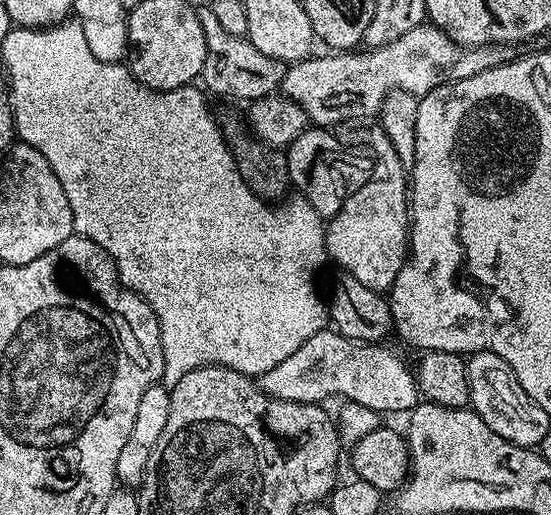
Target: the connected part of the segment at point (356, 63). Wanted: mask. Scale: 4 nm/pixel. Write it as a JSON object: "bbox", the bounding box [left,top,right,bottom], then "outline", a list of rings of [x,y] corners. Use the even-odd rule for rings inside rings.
{"bbox":[279,21,509,129],"outline":[[[426,21],[403,33],[399,41],[383,47],[325,53],[329,55],[288,64],[279,91],[292,103],[298,103],[303,113],[307,113],[310,124],[321,129],[337,129],[340,123],[349,123],[352,119],[369,119],[372,115],[374,118],[385,96],[393,91],[406,91],[418,97],[426,95],[444,83],[463,81],[463,77],[475,77],[475,73],[508,63],[509,51],[503,43],[465,47]]]}

